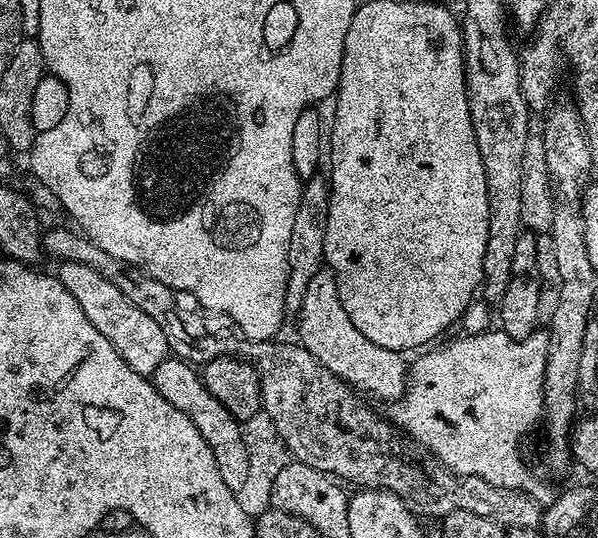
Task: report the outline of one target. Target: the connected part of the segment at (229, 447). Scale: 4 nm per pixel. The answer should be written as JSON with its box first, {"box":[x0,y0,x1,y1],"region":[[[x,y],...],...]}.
{"box":[150,356,248,491],"region":[[[167,356],[150,376],[151,383],[166,401],[171,402],[190,417],[200,430],[201,436],[212,447],[220,477],[230,491],[240,490],[248,472],[248,447],[244,445],[241,435],[241,424],[228,413],[227,409],[209,393],[203,385],[201,374],[187,361],[178,356]]]}

